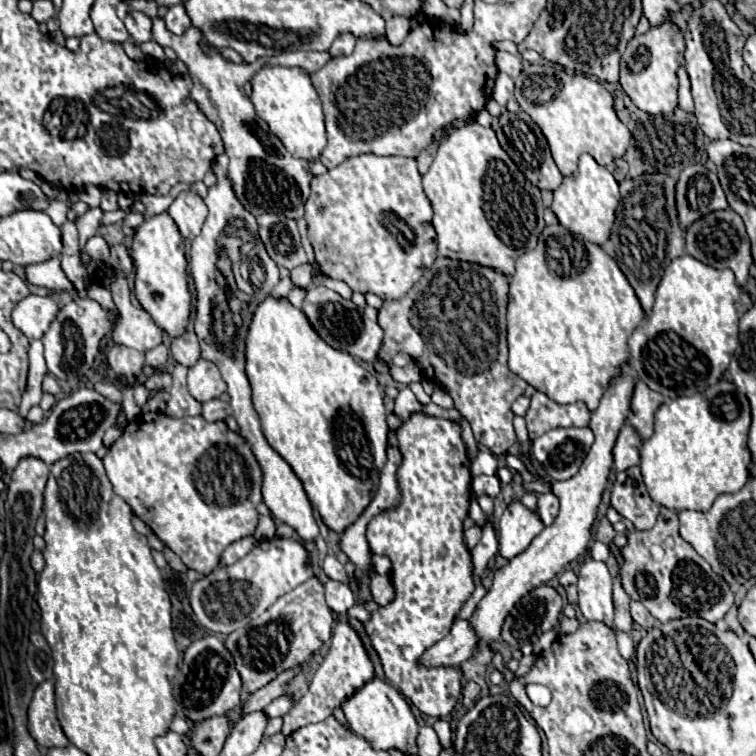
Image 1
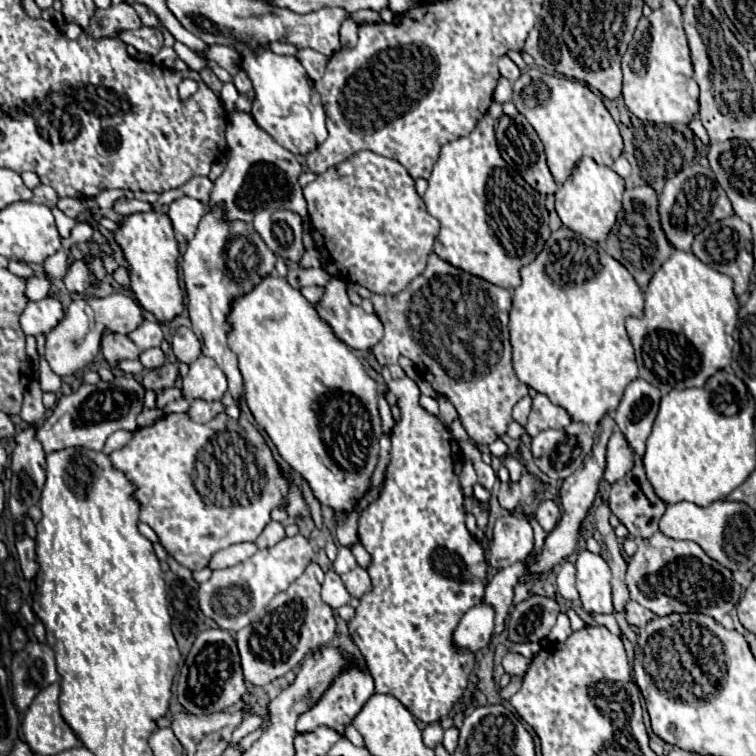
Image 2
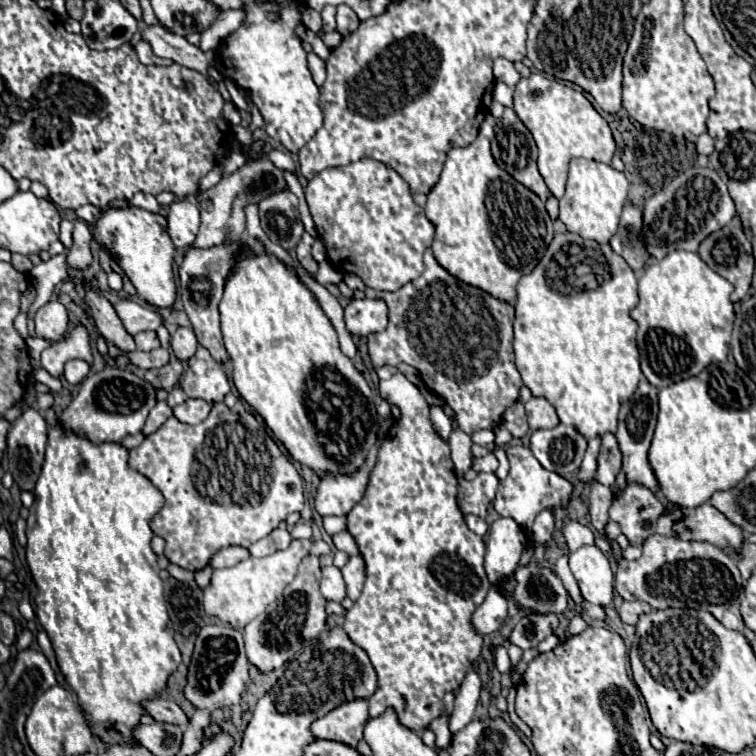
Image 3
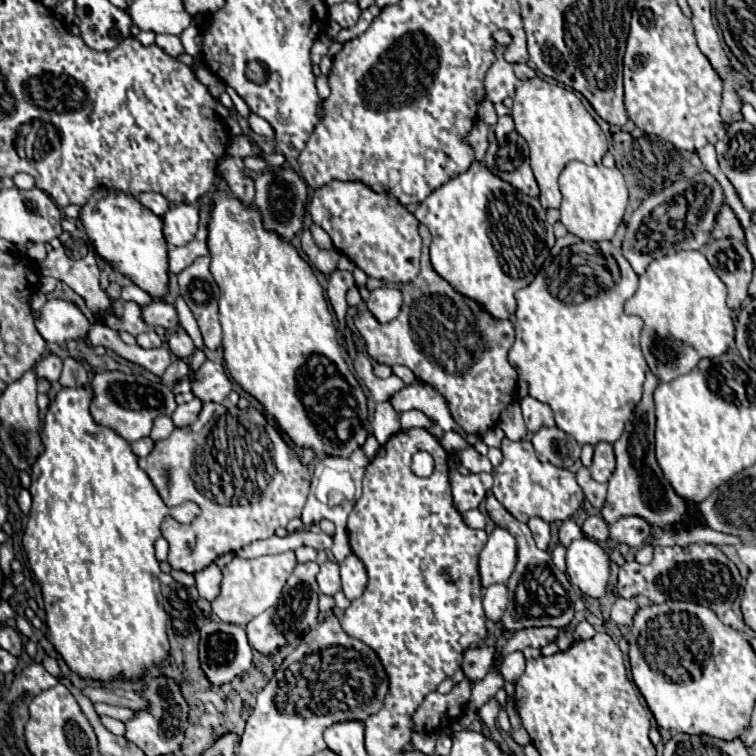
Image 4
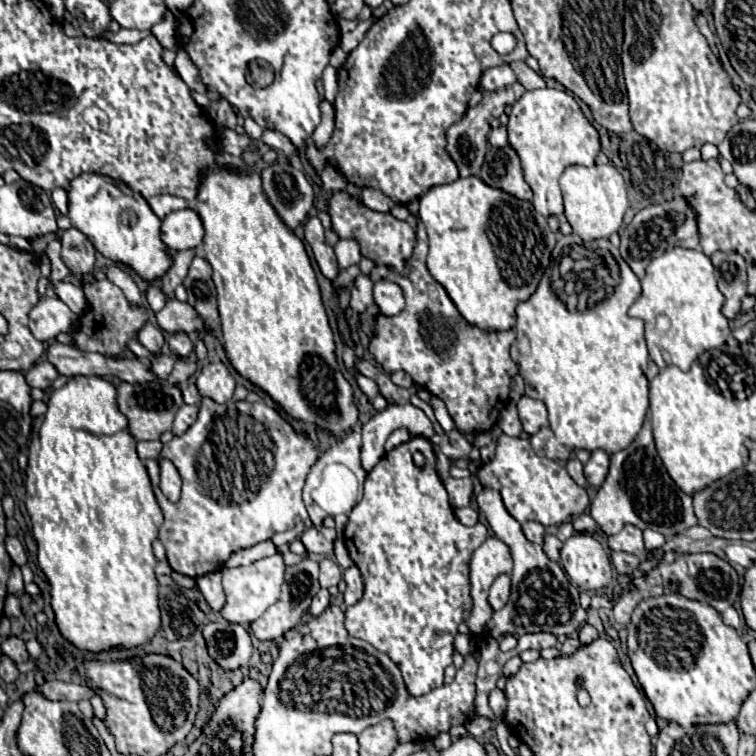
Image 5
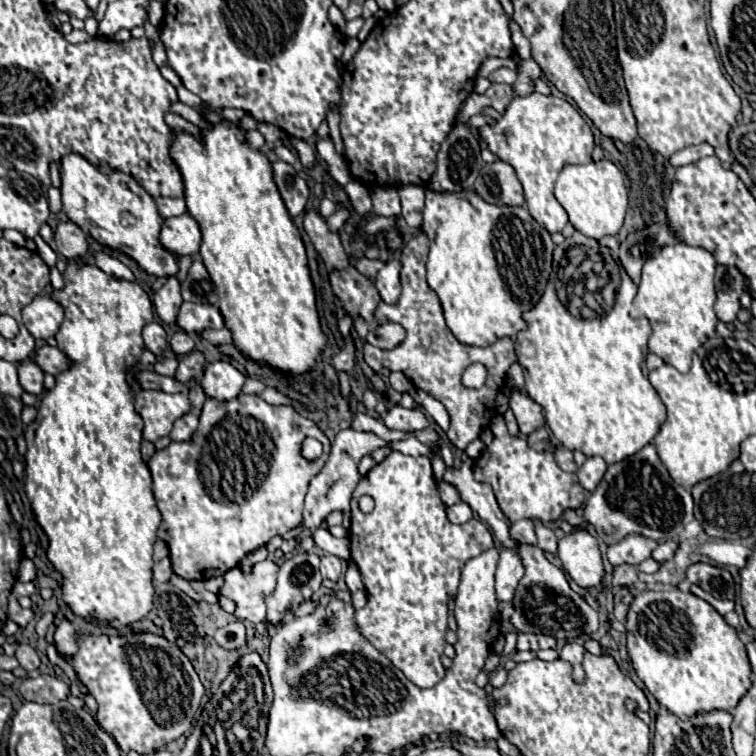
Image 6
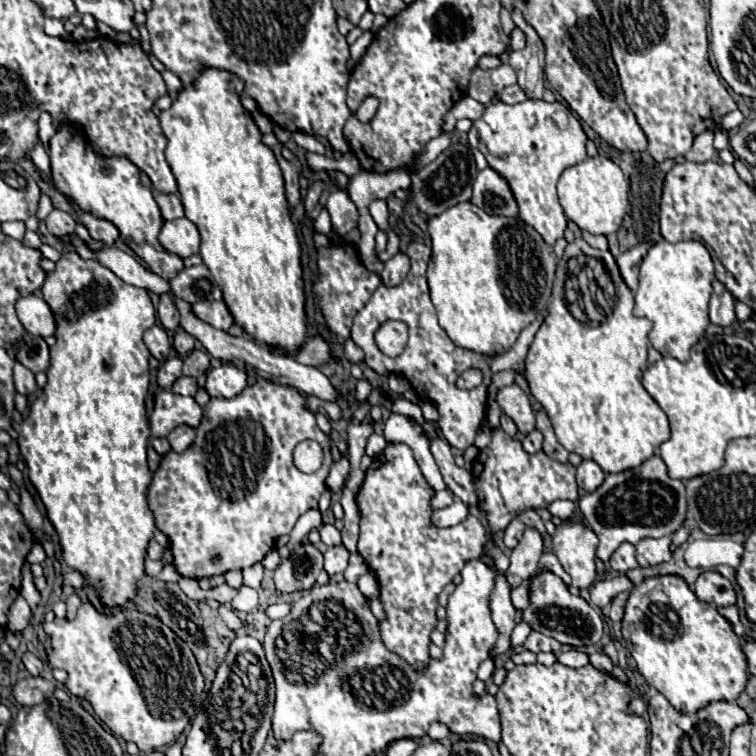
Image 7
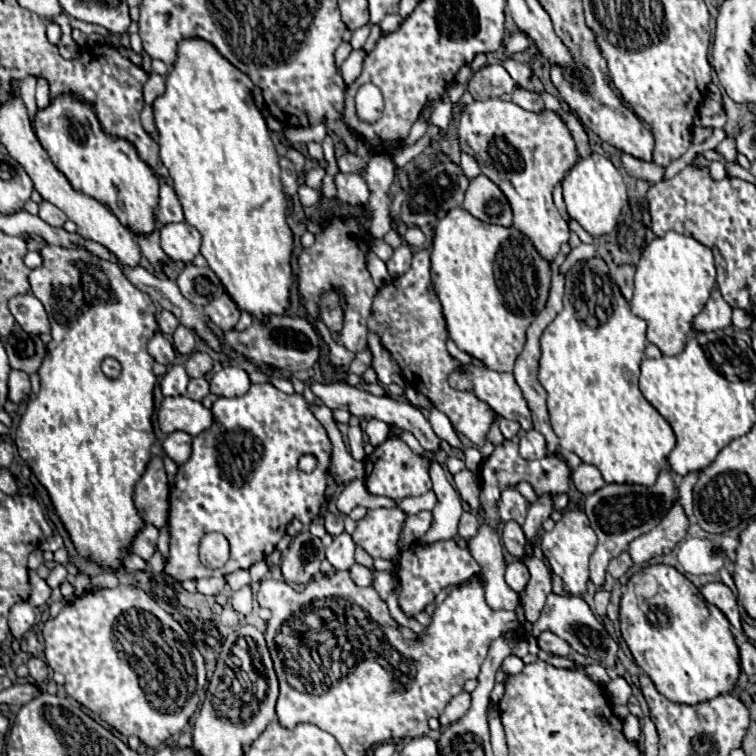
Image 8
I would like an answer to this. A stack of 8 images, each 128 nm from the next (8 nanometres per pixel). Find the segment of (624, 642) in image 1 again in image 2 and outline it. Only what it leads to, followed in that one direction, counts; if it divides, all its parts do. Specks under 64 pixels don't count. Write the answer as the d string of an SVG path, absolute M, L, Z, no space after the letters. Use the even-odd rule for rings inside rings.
M590 614L592 616L592 620L596 622L596 624L600 624L600 626L606 626L610 632L614 632L614 634L620 634L620 628L618 628L618 624L616 624L616 620L614 620L614 616L612 614Z

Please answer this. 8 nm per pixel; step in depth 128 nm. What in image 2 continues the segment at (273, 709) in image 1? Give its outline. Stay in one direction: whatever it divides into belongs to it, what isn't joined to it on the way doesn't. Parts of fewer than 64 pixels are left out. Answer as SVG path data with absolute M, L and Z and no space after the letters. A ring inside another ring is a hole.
M348 668L344 670L344 674L340 674L340 678L336 678L336 682L326 690L324 698L320 698L320 702L308 710L306 714L302 714L298 718L298 724L296 724L296 730L302 734L302 732L312 732L320 726L328 726L332 730L336 730L338 734L344 734L346 726L350 726L356 718L356 714L364 708L364 702L368 702L368 698L374 694L374 682L372 682L372 676L366 672L366 670L360 670L360 668ZM248 716L236 730L234 730L234 736L232 736L232 746L234 744L238 744L240 742L240 738L244 738L248 732L254 732L258 726L262 724L262 718L258 718L258 716Z

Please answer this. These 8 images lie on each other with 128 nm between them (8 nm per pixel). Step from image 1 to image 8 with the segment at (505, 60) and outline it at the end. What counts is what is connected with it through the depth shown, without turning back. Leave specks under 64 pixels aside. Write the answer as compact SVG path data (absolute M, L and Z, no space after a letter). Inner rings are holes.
M494 64L494 66L486 66L486 68L478 70L468 82L468 90L472 92L472 96L476 100L512 94L514 88L516 88L516 84L502 64Z

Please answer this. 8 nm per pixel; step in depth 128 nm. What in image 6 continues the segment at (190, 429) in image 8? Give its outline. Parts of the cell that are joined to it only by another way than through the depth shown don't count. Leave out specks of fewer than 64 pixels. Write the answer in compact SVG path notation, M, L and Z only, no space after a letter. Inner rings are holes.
M142 390L134 396L134 404L144 418L144 440L148 442L168 436L174 422L192 410L186 394L166 394L160 390Z

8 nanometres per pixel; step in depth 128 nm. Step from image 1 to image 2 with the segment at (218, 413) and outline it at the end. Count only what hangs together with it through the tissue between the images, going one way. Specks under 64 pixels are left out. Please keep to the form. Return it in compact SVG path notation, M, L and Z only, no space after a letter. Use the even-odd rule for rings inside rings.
M190 400L190 408L188 408L188 416L194 422L208 422L212 420L218 412L222 412L224 406L222 402L204 402L204 400Z

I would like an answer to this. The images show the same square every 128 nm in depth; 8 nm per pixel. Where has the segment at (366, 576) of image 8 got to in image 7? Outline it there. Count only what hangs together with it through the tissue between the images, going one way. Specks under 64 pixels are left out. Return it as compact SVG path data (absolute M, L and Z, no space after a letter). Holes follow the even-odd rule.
M352 554L352 556L350 556L350 562L348 562L348 568L346 568L346 572L344 572L344 578L346 578L348 582L356 584L358 578L364 576L366 572L368 572L368 566L366 566L364 558L362 558L360 554Z

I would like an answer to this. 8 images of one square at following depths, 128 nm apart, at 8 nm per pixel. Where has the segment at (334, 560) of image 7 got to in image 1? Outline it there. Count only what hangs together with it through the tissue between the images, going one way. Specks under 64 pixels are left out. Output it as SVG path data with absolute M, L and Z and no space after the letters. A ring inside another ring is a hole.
M328 580L324 584L324 596L326 596L326 604L338 614L346 614L346 610L356 604L354 592L346 584L336 580Z

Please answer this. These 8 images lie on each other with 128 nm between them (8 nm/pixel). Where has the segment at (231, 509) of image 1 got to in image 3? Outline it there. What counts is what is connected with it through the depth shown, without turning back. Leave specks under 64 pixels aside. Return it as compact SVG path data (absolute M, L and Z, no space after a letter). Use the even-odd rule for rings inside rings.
M224 402L214 404L210 418L198 426L182 424L174 416L168 418L160 430L146 436L146 440L138 448L130 450L130 466L138 470L140 474L144 474L166 498L164 508L152 520L152 532L166 540L164 556L172 564L192 572L202 570L220 548L226 548L232 544L248 548L250 544L258 542L260 538L276 530L278 524L286 520L288 514L300 512L304 508L304 480L294 468L292 460L280 450L280 446L268 434L266 426L258 424L256 436L250 434L248 428L240 424L238 414L232 412ZM204 446L218 448L214 452L224 452L224 460L226 460L224 468L226 468L226 476L230 478L230 484L226 484L226 490L222 488L224 492L222 498L204 498L192 482L192 464L196 460L196 450Z

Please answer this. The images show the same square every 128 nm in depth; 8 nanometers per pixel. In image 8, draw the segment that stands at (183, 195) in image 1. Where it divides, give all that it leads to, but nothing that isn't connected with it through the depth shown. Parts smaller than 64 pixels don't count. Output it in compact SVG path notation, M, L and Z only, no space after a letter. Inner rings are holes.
M186 222L160 228L160 246L174 260L190 264L200 252L200 234Z

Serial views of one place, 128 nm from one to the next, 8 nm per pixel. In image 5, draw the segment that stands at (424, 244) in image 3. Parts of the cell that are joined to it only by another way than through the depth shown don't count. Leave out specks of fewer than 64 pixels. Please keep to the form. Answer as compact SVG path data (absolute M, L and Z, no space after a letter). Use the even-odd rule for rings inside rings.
M338 192L338 194L334 194L328 200L328 212L330 212L330 218L332 218L332 230L340 238L356 238L360 242L362 256L374 260L376 264L392 266L400 274L406 274L408 272L406 264L408 264L408 258L410 258L412 248L416 244L416 234L408 226L408 222L396 220L390 214L372 212L364 204L352 200L346 192Z

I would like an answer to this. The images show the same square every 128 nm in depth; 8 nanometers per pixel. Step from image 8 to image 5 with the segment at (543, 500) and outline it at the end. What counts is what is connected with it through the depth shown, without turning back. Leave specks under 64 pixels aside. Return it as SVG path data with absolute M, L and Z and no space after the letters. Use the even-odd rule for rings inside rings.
M500 574L494 584L490 586L490 596L488 596L488 602L494 610L500 610L506 602L508 602L508 596L510 596L510 574Z

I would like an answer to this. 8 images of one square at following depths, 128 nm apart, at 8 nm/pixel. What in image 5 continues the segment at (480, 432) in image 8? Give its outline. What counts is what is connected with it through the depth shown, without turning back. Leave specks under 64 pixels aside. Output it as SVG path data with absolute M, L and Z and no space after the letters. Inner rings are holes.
M418 198L410 200L406 208L418 222L416 230L418 242L408 262L408 274L402 276L385 266L375 266L370 272L370 278L374 283L386 279L400 284L406 296L406 308L396 316L376 318L376 336L370 340L368 350L374 356L374 360L384 368L384 372L392 374L396 370L404 370L406 374L412 376L416 386L442 398L460 434L488 432L498 422L500 410L508 402L510 378L518 372L516 362L510 358L514 330L484 334L482 330L468 326L460 318L446 290L426 270L428 236L424 224L418 218ZM426 328L434 332L432 338L428 338ZM428 340L446 340L446 342L428 342Z

